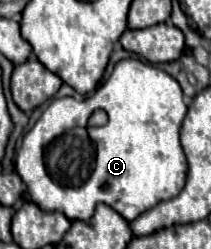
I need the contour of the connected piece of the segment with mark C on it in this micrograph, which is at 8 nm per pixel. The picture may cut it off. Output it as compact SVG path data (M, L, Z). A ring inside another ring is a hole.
M122 59L116 63L108 81L102 83L88 99L52 99L36 125L24 135L16 159L16 171L28 187L28 197L42 211L60 211L70 221L88 221L94 215L96 205L106 203L126 221L132 221L138 213L158 205L158 201L176 197L186 183L186 157L180 145L180 125L184 115L184 93L174 77L158 67L142 63L140 59ZM96 109L104 109L108 113L108 123L104 127L88 127L88 117ZM74 127L88 127L86 131L92 145L86 141L82 143L72 135L64 137Z

